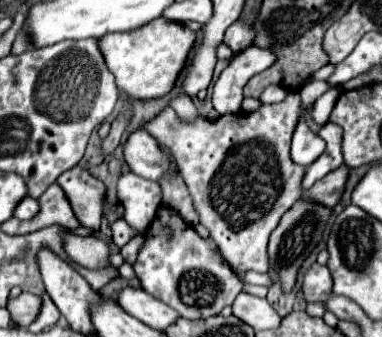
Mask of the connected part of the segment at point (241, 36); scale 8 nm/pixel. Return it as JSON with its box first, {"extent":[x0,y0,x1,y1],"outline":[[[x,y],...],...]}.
{"extent":[224,20,254,52],"outline":[[[250,20],[248,24],[240,24],[240,22],[234,22],[228,30],[226,30],[226,36],[224,36],[224,44],[234,52],[242,52],[244,48],[252,46],[252,40],[254,40],[254,30],[252,30],[252,24],[254,20]]]}

